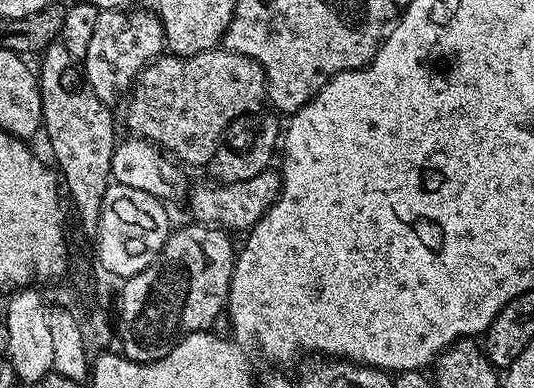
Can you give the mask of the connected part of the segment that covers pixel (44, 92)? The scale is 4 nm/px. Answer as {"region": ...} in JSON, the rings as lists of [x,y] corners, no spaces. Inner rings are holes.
{"region":[[[62,41],[52,42],[42,51],[41,57],[43,59],[40,60],[39,66],[37,65],[37,77],[43,105],[42,129],[45,134],[47,130],[47,142],[51,145],[51,154],[56,162],[54,165],[61,175],[62,185],[66,193],[67,190],[71,193],[71,202],[79,213],[79,222],[83,225],[84,232],[91,236],[99,229],[99,214],[102,212],[102,202],[105,200],[109,179],[112,177],[111,161],[117,145],[115,118],[111,115],[112,107],[102,102],[93,92],[93,88],[87,83],[80,59],[69,56]]]}

